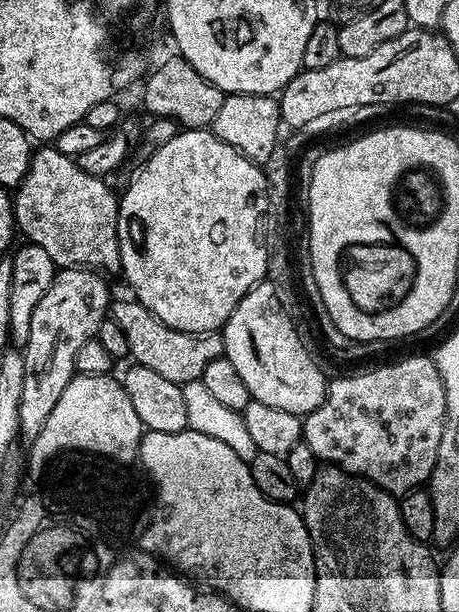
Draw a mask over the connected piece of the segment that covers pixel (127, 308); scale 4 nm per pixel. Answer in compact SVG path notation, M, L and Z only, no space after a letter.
M136 298L121 299L112 304L111 317L119 329L123 329L123 337L127 337L129 353L134 364L152 369L167 377L167 381L179 384L195 383L200 380L203 369L211 365L211 361L222 358L225 354L225 341L221 331L208 331L202 335L183 333L179 329L171 329L159 321Z

